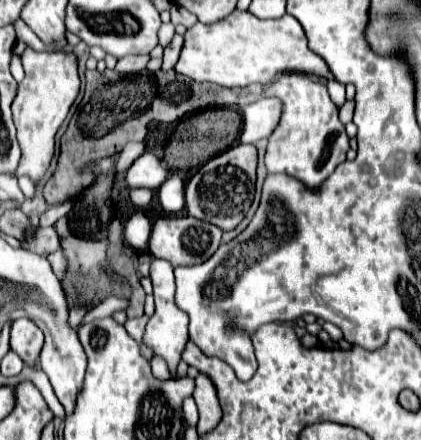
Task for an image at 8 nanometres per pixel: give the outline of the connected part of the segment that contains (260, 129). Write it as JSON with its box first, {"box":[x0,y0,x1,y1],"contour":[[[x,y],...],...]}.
{"box":[240,98,280,144],"contour":[[[262,98],[242,108],[242,132],[240,142],[254,144],[268,138],[280,120],[280,102],[276,98]]]}

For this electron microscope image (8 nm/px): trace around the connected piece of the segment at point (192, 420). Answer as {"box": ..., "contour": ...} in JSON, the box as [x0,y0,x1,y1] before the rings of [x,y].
{"box":[182,396,198,424],"contour":[[[188,396],[188,398],[184,400],[182,408],[184,408],[184,414],[186,414],[188,424],[196,424],[196,422],[198,422],[198,408],[196,408],[196,402],[194,402],[192,396]]]}

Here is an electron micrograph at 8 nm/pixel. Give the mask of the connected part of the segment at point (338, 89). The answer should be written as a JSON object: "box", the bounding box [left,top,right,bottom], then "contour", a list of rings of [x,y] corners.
{"box":[328,80,344,106],"contour":[[[330,80],[328,82],[328,92],[330,92],[330,98],[334,100],[334,102],[338,102],[338,106],[342,106],[344,104],[344,84],[340,84],[338,80]]]}

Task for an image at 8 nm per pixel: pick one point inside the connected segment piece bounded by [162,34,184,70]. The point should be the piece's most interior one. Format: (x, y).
(171, 52)

